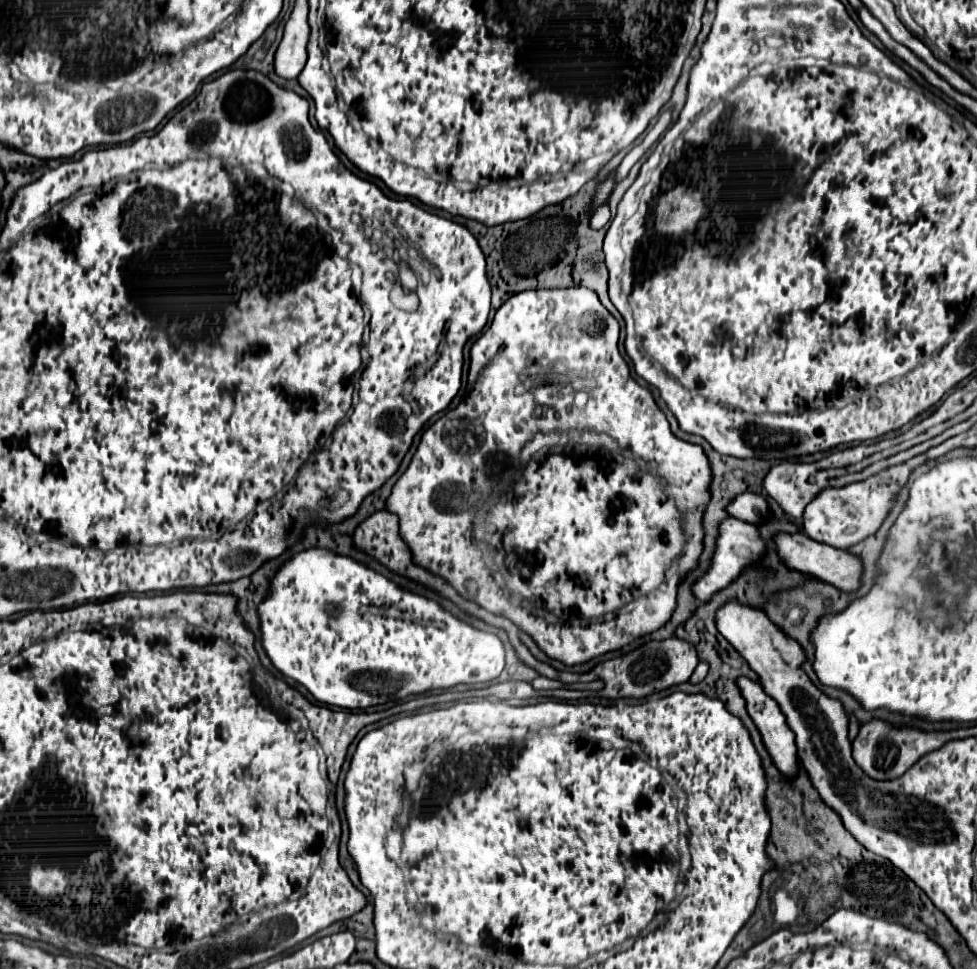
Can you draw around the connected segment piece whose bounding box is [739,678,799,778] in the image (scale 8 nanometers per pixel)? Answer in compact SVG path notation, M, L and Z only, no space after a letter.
M739 678L739 688L741 688L741 694L743 694L745 702L747 702L749 716L753 718L757 730L761 732L763 744L765 744L765 748L767 748L767 752L769 752L773 764L777 766L777 770L783 772L783 776L795 778L795 774L799 772L795 736L793 736L793 732L785 726L787 722L785 722L785 716L781 714L781 710L779 710L779 706L777 706L777 702L775 702L773 698L769 698L769 696L763 692L763 688L761 688L759 682L753 682L753 680L749 680L749 678Z

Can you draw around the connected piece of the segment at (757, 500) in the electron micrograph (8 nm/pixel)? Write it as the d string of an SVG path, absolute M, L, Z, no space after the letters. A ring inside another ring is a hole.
M745 492L745 494L739 494L729 506L727 506L727 512L733 516L733 518L739 518L743 522L749 522L749 524L759 524L763 520L769 520L773 518L769 506L767 506L767 500L757 496L757 494L751 494L751 492Z

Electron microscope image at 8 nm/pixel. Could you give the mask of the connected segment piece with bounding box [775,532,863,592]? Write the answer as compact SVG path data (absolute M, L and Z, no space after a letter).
M803 532L799 534L777 534L775 544L779 548L779 556L795 570L811 574L819 580L829 582L831 586L835 586L841 592L857 592L861 586L861 574L863 574L863 562L859 556L849 554L847 550L839 550L827 544L819 544L815 540L811 540L809 536L805 536Z

